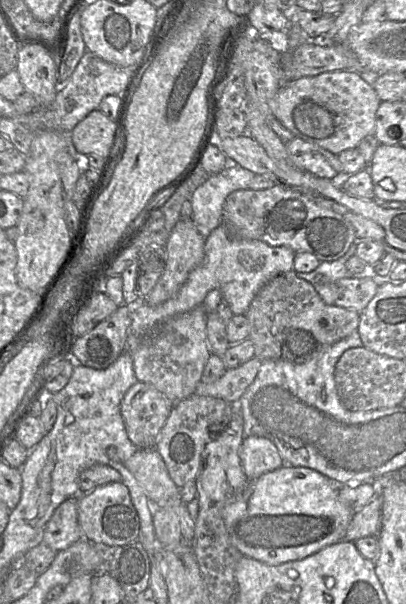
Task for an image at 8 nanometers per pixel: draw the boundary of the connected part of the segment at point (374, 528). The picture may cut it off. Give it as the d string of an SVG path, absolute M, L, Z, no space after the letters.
M375 495L362 509L355 512L346 531L344 540L377 536L381 527L382 499Z

